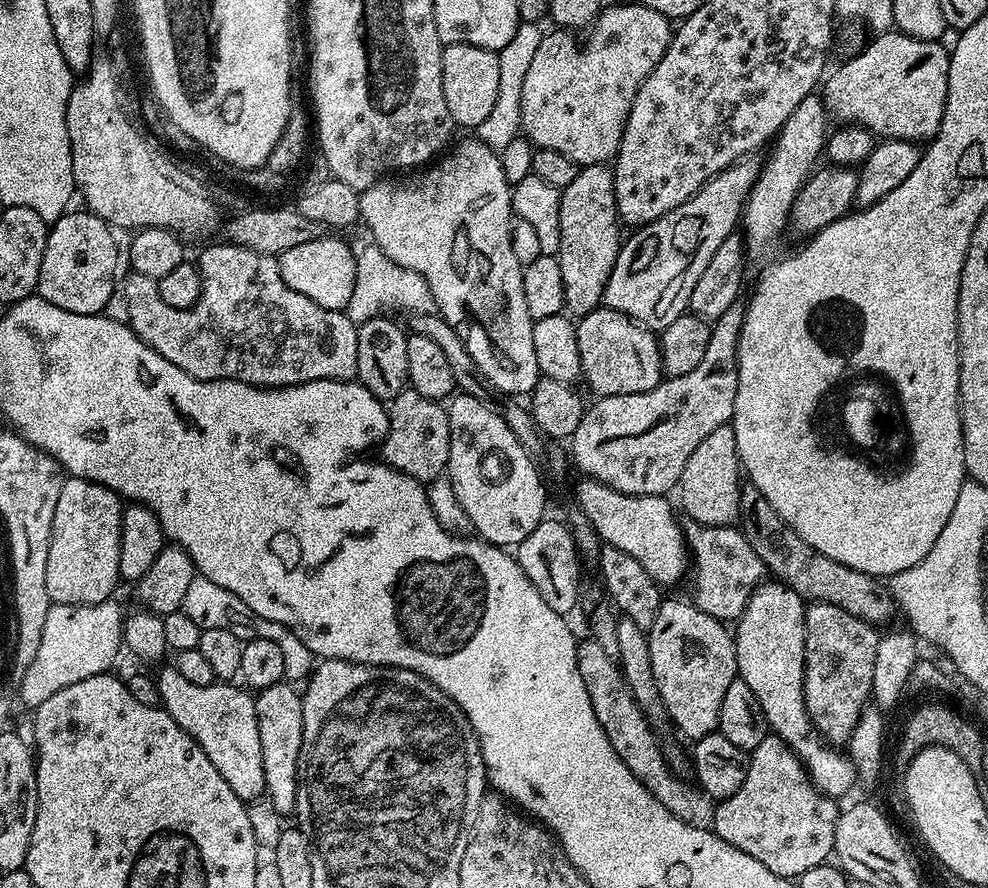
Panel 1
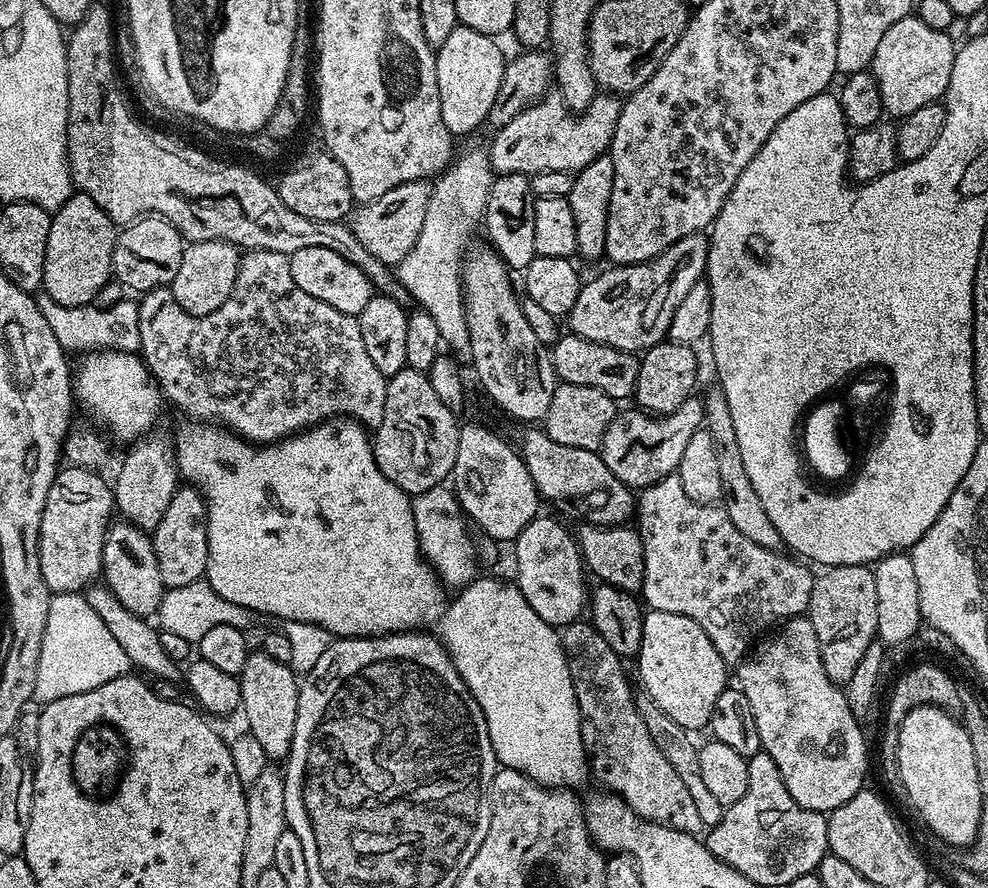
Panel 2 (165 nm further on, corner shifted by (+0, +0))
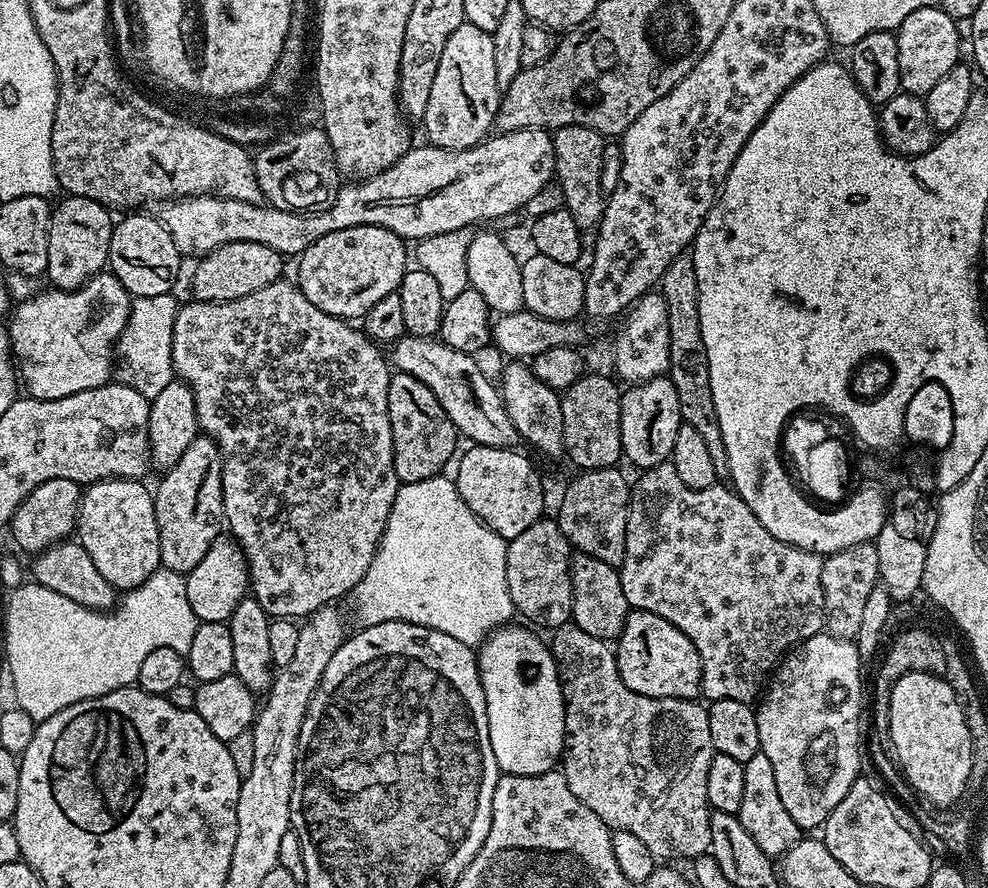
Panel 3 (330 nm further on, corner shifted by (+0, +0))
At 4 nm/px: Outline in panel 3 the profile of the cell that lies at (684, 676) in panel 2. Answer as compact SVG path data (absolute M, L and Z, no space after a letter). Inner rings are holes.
M646 610L629 611L624 628L614 644L618 674L630 690L643 696L696 700L700 690L700 655L682 630L658 614Z

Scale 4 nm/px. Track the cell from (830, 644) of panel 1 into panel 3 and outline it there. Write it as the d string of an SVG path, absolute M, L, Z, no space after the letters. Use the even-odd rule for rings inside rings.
M875 543L846 546L846 550L829 552L823 557L822 594L824 595L824 627L840 640L855 641L862 613L870 599L870 590L880 578L878 550Z

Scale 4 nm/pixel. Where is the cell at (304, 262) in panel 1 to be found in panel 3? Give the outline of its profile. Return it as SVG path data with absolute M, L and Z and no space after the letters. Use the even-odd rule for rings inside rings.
M363 224L334 230L334 234L318 238L318 242L300 253L298 286L318 310L326 310L326 314L340 320L356 322L367 314L374 302L399 289L410 267L408 256L410 260L410 248L404 237L388 228Z

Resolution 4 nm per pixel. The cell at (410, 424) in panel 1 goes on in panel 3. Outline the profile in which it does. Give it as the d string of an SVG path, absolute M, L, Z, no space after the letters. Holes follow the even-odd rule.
M393 371L388 391L388 413L392 431L394 470L401 484L422 482L431 476L441 475L445 471L444 467L453 463L457 455L458 433L446 410L442 410L442 402L434 398L434 390L430 390L426 382L418 382L418 378L405 372Z

